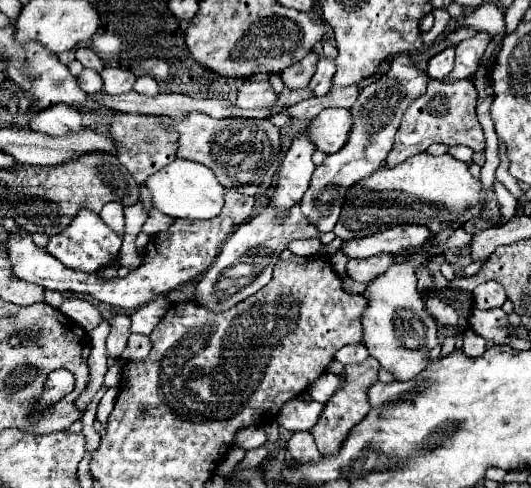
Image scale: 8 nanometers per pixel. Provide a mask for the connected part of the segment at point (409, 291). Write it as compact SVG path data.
M415 253L409 261L395 263L393 269L371 281L365 289L369 309L363 317L365 347L383 369L393 373L395 381L409 381L417 377L429 363L429 351L439 343L438 325L425 313L425 303L417 291L415 269L423 263L423 255Z

